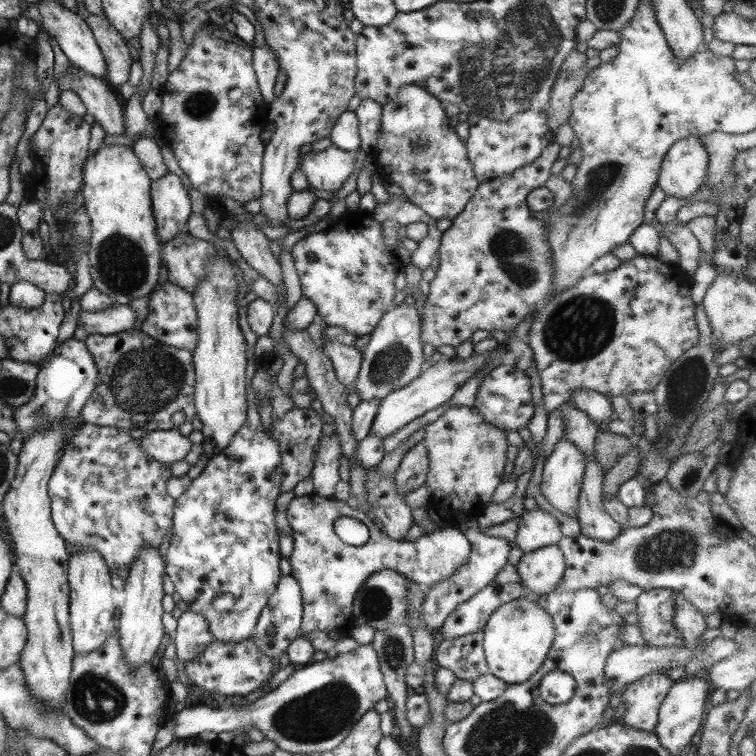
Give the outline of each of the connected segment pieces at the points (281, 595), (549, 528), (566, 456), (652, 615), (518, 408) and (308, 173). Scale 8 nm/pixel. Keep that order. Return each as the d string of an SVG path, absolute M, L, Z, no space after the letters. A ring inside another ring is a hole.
M281 575L276 584L276 589L271 593L265 608L261 610L257 617L257 623L252 633L253 645L259 648L259 653L263 653L271 660L276 660L286 650L287 646L299 637L301 617L302 600L299 585L294 578ZM269 626L273 626L273 629L275 629L273 636L269 636L269 633L267 633Z
M523 509L517 519L515 545L523 553L544 546L558 544L562 540L557 520L551 513L541 509Z
M561 438L546 457L539 486L542 494L563 516L577 519L576 506L584 473L583 453Z
M649 589L635 597L637 628L649 647L671 648L684 643L673 624L674 591Z
M509 361L494 367L483 376L474 400L475 410L483 415L483 420L501 431L519 430L525 428L533 414L529 379L519 372Z
M330 146L322 152L307 153L301 156L298 167L306 177L310 189L335 193L353 174L355 156Z

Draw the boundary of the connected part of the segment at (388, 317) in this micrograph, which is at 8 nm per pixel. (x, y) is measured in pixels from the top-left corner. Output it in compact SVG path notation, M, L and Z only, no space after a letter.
M409 300L384 312L376 327L370 332L365 350L361 352L362 359L357 380L350 392L355 392L361 401L381 400L391 391L410 383L422 371L423 353L419 331L418 310Z

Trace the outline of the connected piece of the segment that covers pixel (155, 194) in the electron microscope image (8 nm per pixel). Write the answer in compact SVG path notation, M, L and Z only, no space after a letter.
M167 174L150 184L151 209L158 241L163 244L179 231L186 230L192 213L188 193L175 174Z

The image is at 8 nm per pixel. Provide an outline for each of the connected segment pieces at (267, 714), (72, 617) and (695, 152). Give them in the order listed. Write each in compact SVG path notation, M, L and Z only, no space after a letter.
M361 645L355 648L355 651L349 653L337 654L334 658L326 658L321 660L321 662L314 662L309 664L309 666L303 666L299 670L293 670L287 679L279 683L279 685L274 690L269 690L260 694L255 698L252 704L247 704L247 706L231 707L228 704L221 706L219 709L214 709L208 706L206 703L198 704L194 708L184 708L180 712L176 712L172 715L173 720L173 743L178 740L183 740L183 738L193 738L193 736L213 736L219 732L229 732L235 734L239 728L251 728L252 726L257 728L267 740L271 740L275 744L276 748L279 750L285 750L289 754L309 754L310 752L327 752L328 750L333 750L348 734L352 729L352 726L359 720L360 716L367 710L372 709L373 705L378 701L385 698L386 689L381 677L381 672L379 671L379 661L375 657L375 651L371 648L371 645Z
M80 548L79 552L72 552L68 559L68 622L71 629L74 653L87 655L101 648L103 642L115 634L113 612L117 610L111 603L112 587L109 583L109 571L98 552L90 548Z
M686 136L667 150L655 182L666 196L689 199L705 184L708 157L698 138Z

